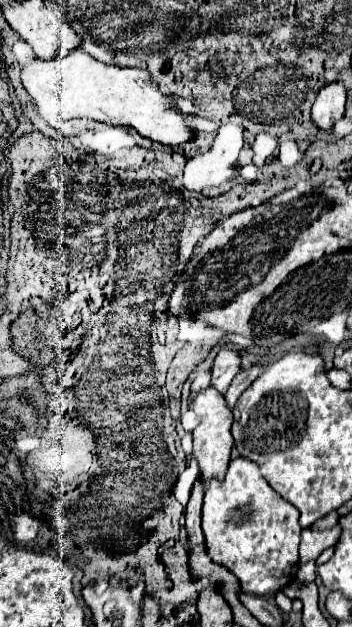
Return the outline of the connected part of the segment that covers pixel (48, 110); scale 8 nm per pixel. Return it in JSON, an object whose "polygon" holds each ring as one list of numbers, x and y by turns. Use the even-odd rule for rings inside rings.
{"polygon":[[72,50,52,60,34,58,20,66,20,82,34,102,34,110,52,128,72,118,92,118,104,124,130,126,142,136,162,144,182,144,192,138,192,128,174,108,172,96,162,94,146,70,108,66,92,56]]}

